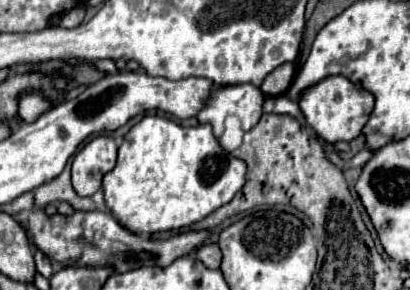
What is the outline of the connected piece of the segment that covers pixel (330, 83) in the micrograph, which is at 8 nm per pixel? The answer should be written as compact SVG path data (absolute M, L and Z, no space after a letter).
M343 75L323 79L321 83L303 91L303 97L299 99L299 107L307 117L307 125L319 135L319 139L327 143L357 139L365 123L369 121L373 103L375 103L375 97L367 89L363 89L361 83L353 83Z

